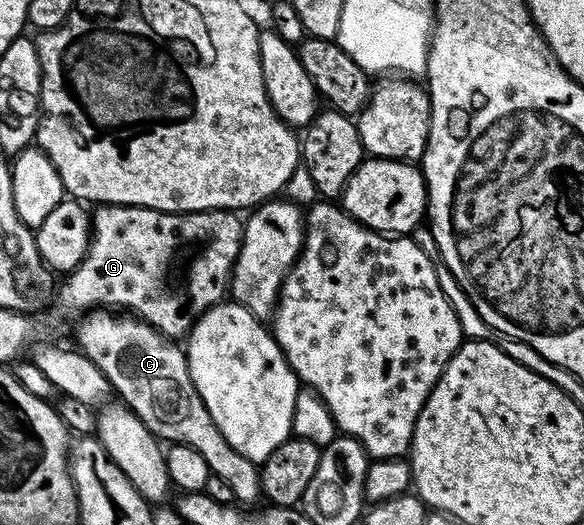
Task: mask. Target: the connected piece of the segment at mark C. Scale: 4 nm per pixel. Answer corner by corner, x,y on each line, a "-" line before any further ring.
97,307
89,311
76,325
76,340
79,351
87,356
94,366
101,371
109,383
111,391
116,396
120,395
125,405
132,409
132,413
141,420
143,424
152,431
152,435
161,442
171,442
172,444
189,444
202,458
206,458
208,471
213,477
216,476
241,500
239,503
252,504
257,499
261,499
260,491
260,469
251,460
247,460
238,450
226,442
226,438
214,426
214,418
210,418
210,410
202,402
194,382
190,378
188,360
183,347
180,348
170,341
164,340
160,332
155,332
151,328
147,319
141,318
136,314
121,314
116,310
109,310
107,307

